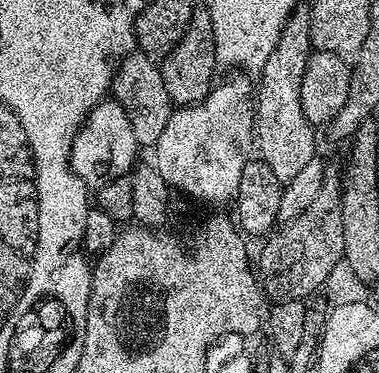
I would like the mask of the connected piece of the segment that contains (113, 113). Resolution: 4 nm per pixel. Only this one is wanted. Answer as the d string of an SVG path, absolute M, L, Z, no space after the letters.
M104 98L99 102L86 121L83 122L77 134L74 136L74 144L70 148L70 169L76 173L87 186L101 186L110 180L115 180L121 176L127 175L135 167L139 159L140 145L133 134L133 126L130 121L131 113L127 107L115 98Z

